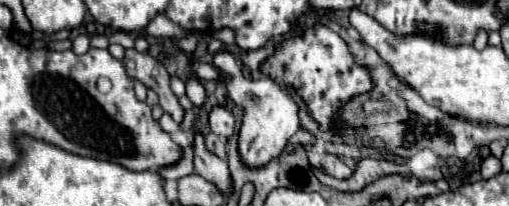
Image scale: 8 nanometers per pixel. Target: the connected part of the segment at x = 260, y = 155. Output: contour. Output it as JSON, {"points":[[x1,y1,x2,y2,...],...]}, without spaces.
{"points":[[220,51,213,59,221,72,231,75,227,83,227,95,243,109,243,125,239,131,239,153,247,165,259,167,275,159,291,139,291,135,299,129,299,105,293,95,275,79,261,77,261,79,245,79,239,71,235,57,227,52]]}

